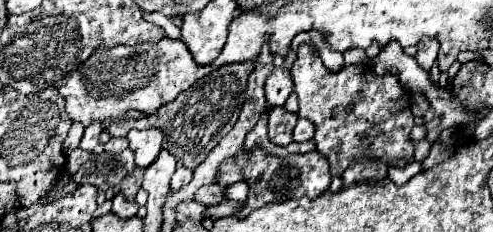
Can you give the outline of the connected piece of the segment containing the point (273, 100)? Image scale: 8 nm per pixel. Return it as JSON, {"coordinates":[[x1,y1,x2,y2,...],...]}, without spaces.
{"coordinates":[[289,51,285,57,285,63,277,69,273,69,271,77,265,83,265,97,269,107,283,107,285,99,293,91,293,77,291,77,291,65,295,61,295,51]]}

